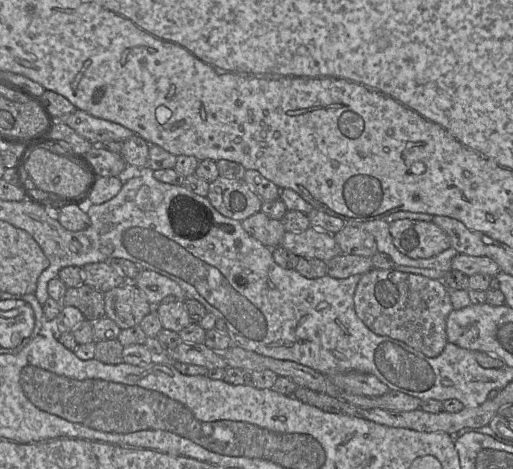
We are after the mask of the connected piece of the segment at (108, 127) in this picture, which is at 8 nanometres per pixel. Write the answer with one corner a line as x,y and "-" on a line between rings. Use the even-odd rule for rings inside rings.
78,109
62,117
59,121
64,122
93,145
110,141
124,142
136,134
120,124
94,117

